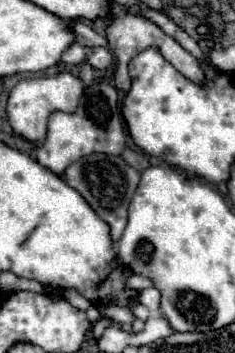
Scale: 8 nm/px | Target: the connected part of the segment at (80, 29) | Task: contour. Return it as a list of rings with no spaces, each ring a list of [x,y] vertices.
[[[75,21],[73,23],[73,31],[77,35],[77,43],[81,43],[81,45],[89,45],[89,47],[107,45],[107,39],[103,35],[99,35],[95,29],[91,29],[89,25],[85,25],[85,23]]]

